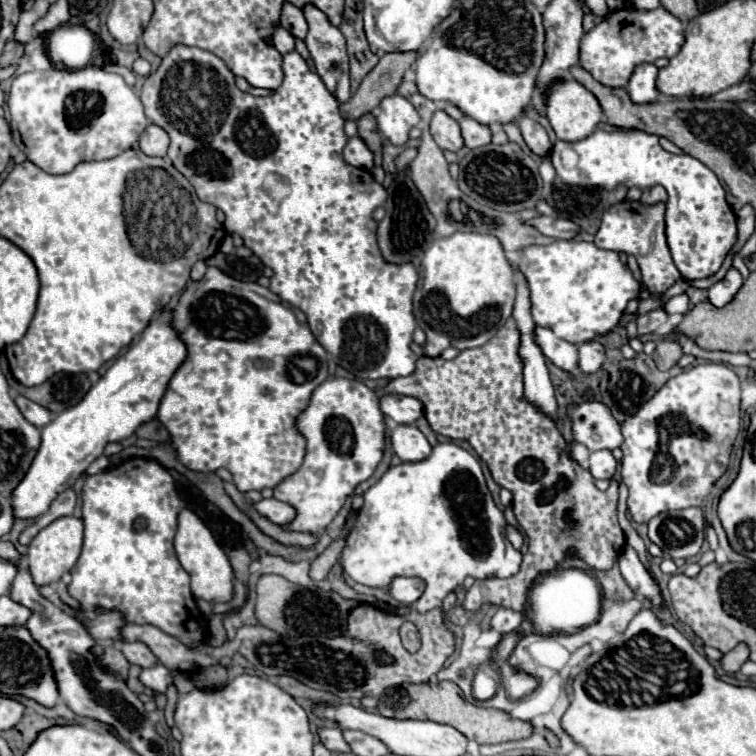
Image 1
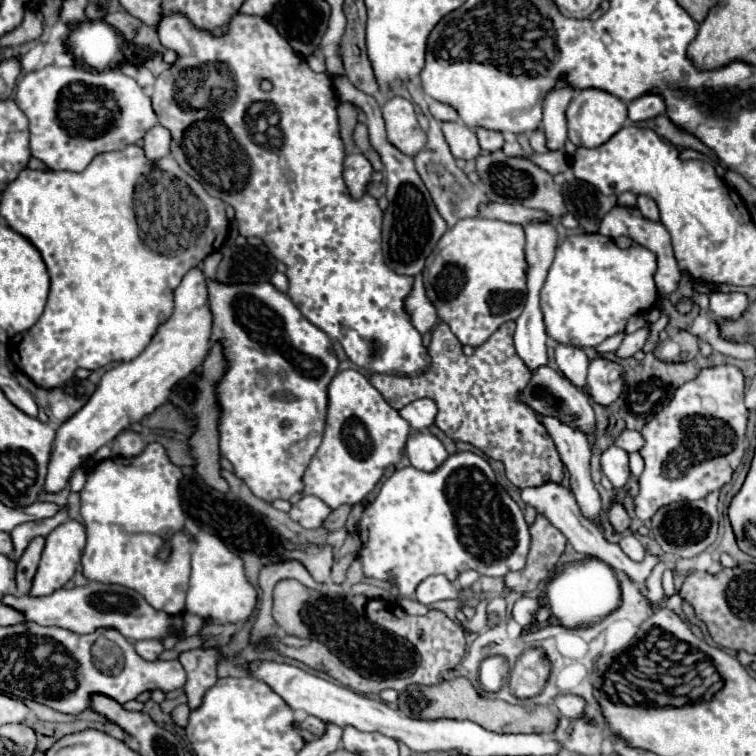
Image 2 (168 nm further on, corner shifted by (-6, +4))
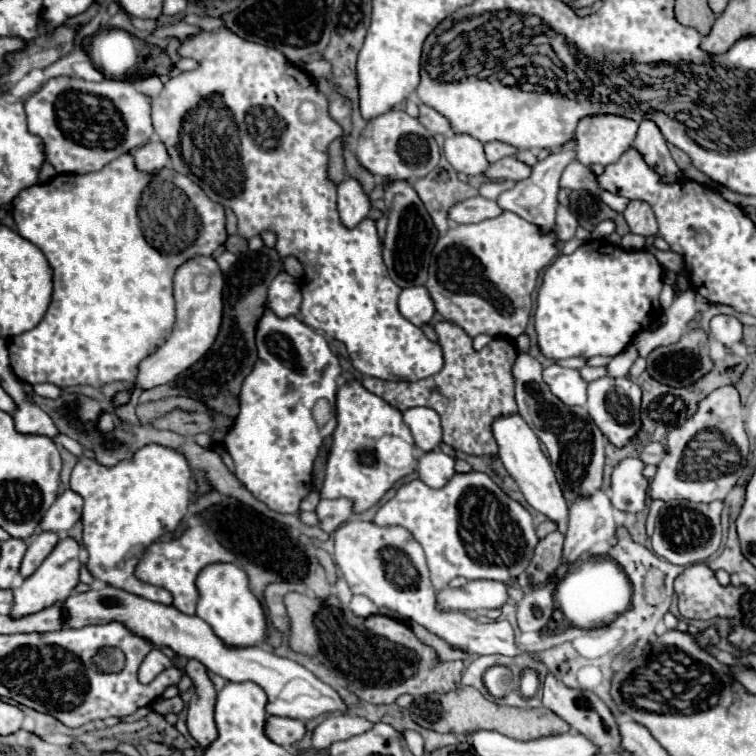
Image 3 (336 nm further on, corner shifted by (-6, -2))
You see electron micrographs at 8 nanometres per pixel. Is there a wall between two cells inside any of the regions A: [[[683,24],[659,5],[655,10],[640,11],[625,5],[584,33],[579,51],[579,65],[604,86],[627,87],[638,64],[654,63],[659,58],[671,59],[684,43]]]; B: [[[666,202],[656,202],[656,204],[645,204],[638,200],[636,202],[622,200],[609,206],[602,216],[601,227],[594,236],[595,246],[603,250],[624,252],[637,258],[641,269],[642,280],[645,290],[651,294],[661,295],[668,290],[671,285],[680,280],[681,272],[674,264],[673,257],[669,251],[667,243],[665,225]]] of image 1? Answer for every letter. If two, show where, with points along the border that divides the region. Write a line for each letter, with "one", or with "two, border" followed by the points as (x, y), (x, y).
A: one
B: one

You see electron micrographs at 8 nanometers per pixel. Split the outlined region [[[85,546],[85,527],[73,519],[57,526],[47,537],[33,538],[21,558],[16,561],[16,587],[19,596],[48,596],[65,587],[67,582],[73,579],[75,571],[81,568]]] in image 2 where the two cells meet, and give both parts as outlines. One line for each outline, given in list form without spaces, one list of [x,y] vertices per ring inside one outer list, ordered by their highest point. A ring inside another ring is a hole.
[[[68,519],[67,522],[57,526],[46,537],[45,549],[42,552],[37,572],[33,578],[28,595],[48,596],[65,587],[73,579],[75,571],[81,568],[82,554],[86,546],[86,531],[83,524]]]
[[[44,536],[33,538],[21,558],[16,561],[16,587],[19,596],[28,595],[31,589],[45,543],[46,537]]]

